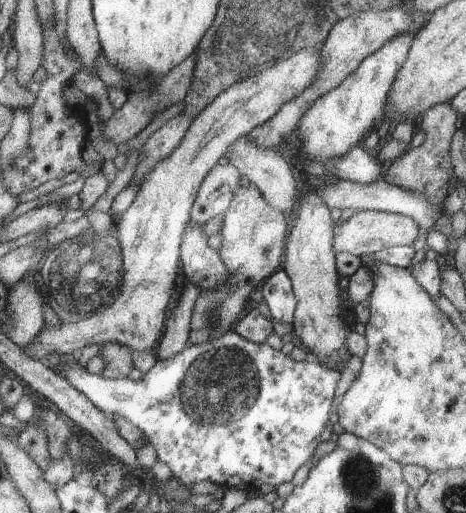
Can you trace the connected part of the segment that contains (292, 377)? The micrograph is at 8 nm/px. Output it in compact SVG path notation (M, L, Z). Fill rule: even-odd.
M234 330L228 331L216 340L202 343L201 345L190 345L186 350L176 353L167 359L159 360L148 372L144 373L144 377L133 381L128 377L123 379L106 379L102 374L91 373L78 363L78 354L63 355L60 353L52 353L48 356L46 363L48 366L59 367L59 374L63 375L71 385L85 394L92 404L107 416L118 415L131 422L136 428L139 428L145 434L147 442L150 442L156 450L157 460L167 464L173 476L185 485L194 484L200 481L210 481L220 487L240 488L246 492L258 491L260 486L264 484L272 484L272 486L280 486L284 482L290 482L296 474L296 470L308 462L312 458L312 454L316 452L318 444L330 440L330 436L334 432L330 426L330 416L332 416L332 404L334 404L334 392L336 392L336 384L340 382L340 372L329 369L318 364L308 364L308 360L299 362L292 360L290 355L281 351L270 348L267 343L253 343L248 339L242 338Z

